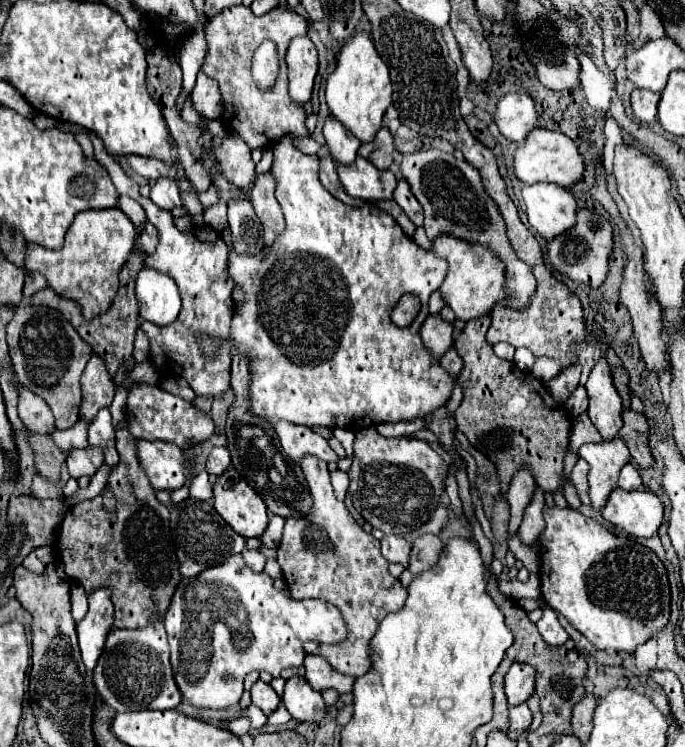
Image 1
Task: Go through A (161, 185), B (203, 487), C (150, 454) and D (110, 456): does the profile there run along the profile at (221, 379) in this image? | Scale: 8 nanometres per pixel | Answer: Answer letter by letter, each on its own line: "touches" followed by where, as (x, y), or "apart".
A: touches (158, 205)
B: apart
C: apart
D: apart

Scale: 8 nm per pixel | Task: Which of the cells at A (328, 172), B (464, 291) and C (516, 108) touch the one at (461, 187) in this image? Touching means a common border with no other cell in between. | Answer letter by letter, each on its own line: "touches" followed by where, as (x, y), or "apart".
A: apart
B: touches (505, 270)
C: apart

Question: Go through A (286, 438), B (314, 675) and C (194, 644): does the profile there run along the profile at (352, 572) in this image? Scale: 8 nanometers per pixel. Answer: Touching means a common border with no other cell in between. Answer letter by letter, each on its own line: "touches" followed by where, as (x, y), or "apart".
A: touches (314, 456)
B: touches (331, 664)
C: touches (336, 608)

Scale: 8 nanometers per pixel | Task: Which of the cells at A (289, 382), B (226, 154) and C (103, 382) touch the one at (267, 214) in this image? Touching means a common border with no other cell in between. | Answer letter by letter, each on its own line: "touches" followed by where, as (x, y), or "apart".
A: touches (280, 208)
B: touches (253, 182)
C: apart

